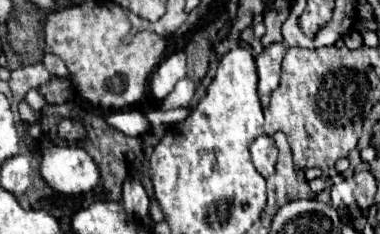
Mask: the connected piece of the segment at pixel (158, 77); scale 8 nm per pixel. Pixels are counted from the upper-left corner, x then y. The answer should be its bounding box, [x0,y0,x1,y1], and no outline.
[150,51,186,99]

